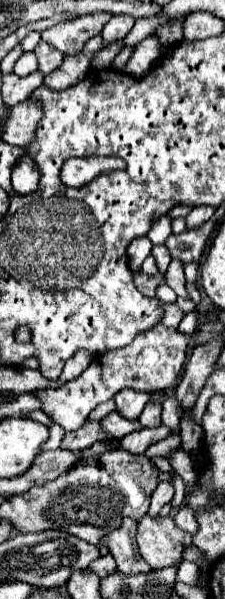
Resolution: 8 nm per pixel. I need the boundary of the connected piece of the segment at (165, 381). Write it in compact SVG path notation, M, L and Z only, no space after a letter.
M158 323L148 333L140 333L140 337L136 337L136 341L132 341L124 349L114 349L114 351L96 355L88 365L88 369L80 377L64 383L64 387L36 391L36 395L44 401L44 411L50 417L54 417L54 421L64 431L80 429L84 419L90 415L90 411L96 405L110 401L118 391L126 387L134 391L144 391L144 393L174 387L176 379L182 373L182 365L186 361L186 347L190 339L192 335L180 333L178 329L168 329Z

